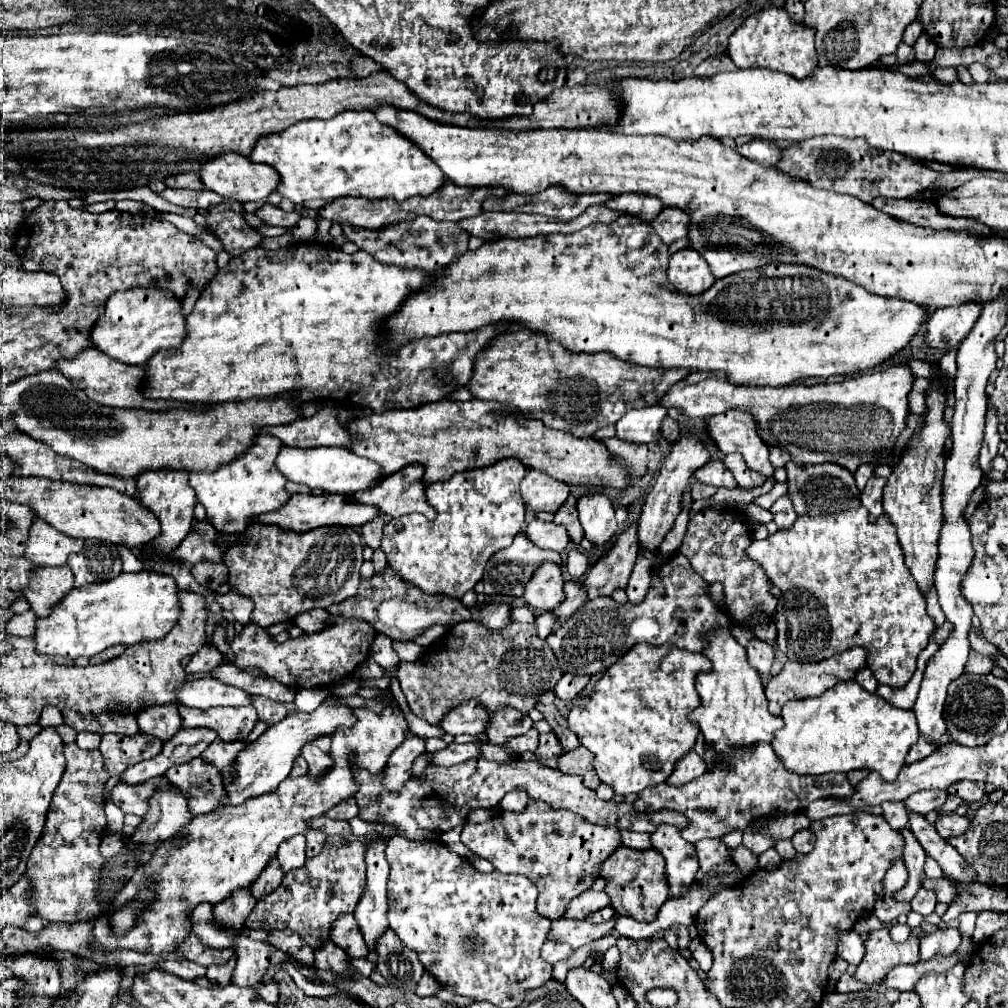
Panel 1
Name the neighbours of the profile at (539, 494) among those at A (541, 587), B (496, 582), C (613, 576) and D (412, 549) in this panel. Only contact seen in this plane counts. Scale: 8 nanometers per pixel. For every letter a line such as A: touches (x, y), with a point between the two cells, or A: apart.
A: apart
B: apart
C: apart
D: touches (520, 491)

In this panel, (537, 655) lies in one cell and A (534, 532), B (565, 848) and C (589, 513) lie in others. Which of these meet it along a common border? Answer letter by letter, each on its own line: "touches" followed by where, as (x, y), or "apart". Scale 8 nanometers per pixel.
A: apart
B: apart
C: apart

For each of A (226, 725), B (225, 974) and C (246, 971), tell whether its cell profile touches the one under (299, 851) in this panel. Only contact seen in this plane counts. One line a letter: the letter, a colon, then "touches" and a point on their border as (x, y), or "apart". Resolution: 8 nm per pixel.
A: apart
B: apart
C: apart

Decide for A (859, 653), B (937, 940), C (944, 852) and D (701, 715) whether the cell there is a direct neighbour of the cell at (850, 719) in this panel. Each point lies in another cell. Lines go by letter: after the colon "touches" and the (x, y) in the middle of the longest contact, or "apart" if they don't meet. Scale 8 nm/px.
A: touches (815, 696)
B: apart
C: apart
D: touches (778, 729)

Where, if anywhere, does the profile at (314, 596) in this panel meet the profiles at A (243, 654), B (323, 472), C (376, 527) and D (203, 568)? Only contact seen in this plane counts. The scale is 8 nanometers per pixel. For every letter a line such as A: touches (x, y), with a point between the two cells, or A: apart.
A: touches (259, 626)
B: apart
C: touches (361, 535)
D: touches (227, 572)

